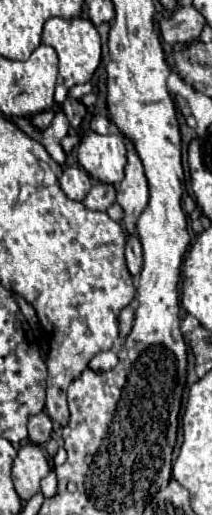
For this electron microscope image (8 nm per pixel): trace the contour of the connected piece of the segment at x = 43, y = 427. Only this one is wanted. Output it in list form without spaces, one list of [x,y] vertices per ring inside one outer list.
[[[39,412],[29,418],[29,438],[35,444],[43,444],[51,438],[51,418],[47,412]]]

